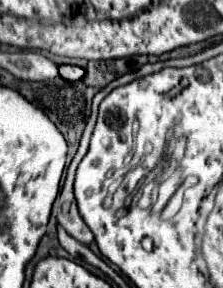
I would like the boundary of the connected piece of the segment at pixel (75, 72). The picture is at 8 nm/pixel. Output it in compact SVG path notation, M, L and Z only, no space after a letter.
M59 65L59 75L67 81L79 81L79 79L83 79L85 69L81 69L77 65Z

